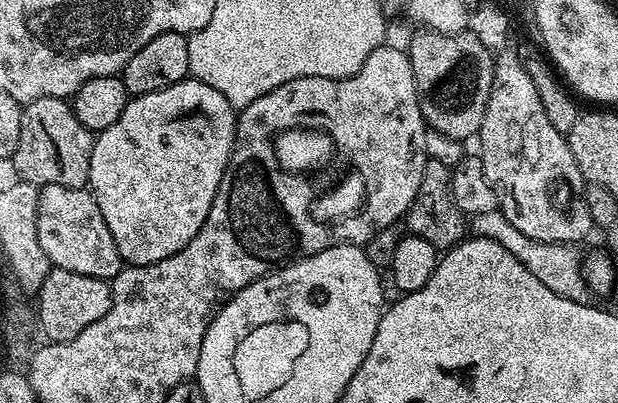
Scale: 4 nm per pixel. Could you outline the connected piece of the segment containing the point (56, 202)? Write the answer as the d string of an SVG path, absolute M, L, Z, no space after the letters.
M41 186L38 190L36 235L53 268L103 279L113 279L124 268L112 231L108 231L108 223L104 223L104 215L100 215L100 207L89 188Z

